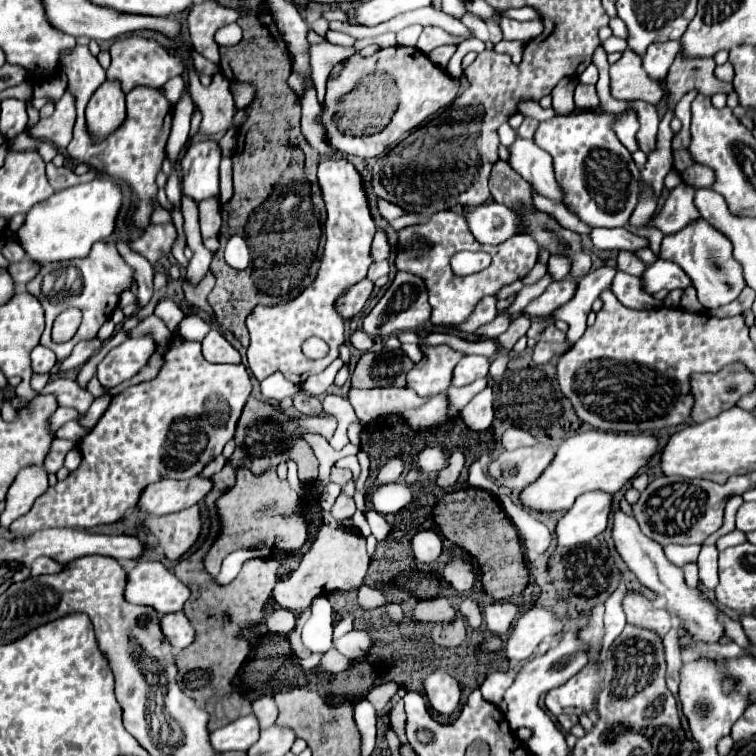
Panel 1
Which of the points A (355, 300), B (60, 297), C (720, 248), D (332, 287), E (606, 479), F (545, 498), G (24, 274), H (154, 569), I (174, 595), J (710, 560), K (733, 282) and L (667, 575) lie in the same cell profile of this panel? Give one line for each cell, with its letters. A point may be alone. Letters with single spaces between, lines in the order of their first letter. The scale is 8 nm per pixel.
A
B
C K
D
E F
G
H I
J
L

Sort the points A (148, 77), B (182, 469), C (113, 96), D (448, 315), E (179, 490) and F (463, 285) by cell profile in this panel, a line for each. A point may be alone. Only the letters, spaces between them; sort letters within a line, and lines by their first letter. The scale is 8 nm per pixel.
A
B
C
D F
E

